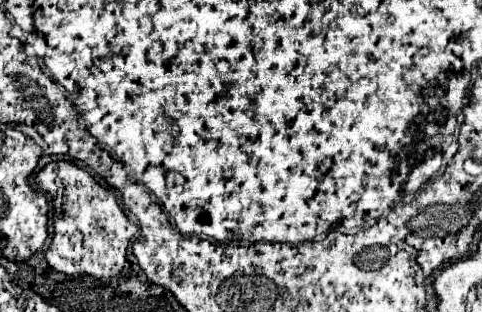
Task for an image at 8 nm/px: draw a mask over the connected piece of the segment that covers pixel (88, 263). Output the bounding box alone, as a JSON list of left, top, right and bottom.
[38,161,138,277]

